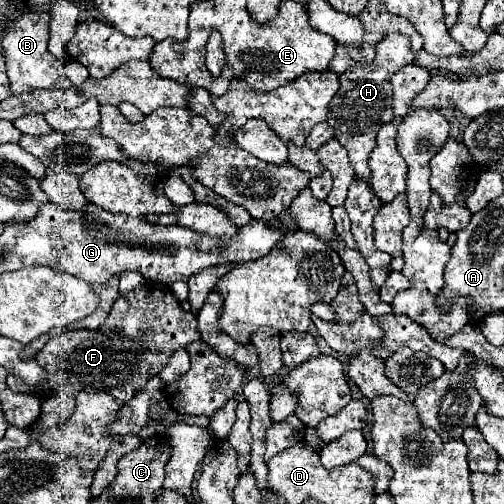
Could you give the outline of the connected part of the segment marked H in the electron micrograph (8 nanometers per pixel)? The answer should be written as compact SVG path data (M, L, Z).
M399 32L393 36L385 36L385 40L377 44L375 52L377 56L373 64L355 64L353 68L349 68L349 72L343 72L339 76L341 86L337 90L337 96L333 96L329 104L329 116L327 116L327 124L335 130L335 138L349 152L349 160L357 172L357 178L363 180L371 180L369 176L371 170L367 166L367 160L371 150L375 148L375 136L381 124L393 120L393 106L391 106L393 94L391 94L389 76L397 72L401 66L413 62L415 56L409 50L409 38Z

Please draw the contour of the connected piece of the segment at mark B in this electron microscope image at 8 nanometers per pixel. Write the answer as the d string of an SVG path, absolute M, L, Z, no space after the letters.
M25 12L25 14L13 14L11 22L5 26L5 34L1 40L1 46L5 50L7 58L7 72L9 72L9 84L13 94L31 92L35 88L61 88L67 90L73 84L65 76L63 62L53 58L49 52L49 14L47 12Z

